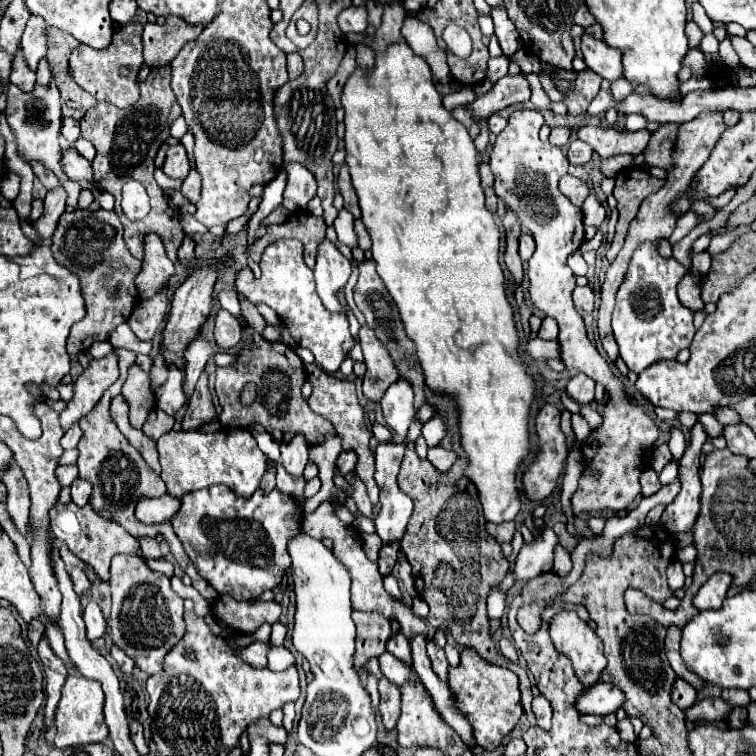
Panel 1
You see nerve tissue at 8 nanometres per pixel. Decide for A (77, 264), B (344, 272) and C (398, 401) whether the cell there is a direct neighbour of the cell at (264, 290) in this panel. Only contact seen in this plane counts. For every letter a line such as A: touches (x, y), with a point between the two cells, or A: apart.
A: apart
B: touches (321, 299)
C: apart

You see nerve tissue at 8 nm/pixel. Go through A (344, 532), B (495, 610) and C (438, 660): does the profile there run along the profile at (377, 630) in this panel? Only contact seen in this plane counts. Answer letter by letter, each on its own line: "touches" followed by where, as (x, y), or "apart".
A: touches (371, 611)
B: apart
C: apart

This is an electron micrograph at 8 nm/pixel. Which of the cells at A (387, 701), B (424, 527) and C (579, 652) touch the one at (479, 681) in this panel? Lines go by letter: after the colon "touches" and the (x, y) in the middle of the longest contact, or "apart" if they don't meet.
A: apart
B: touches (500, 667)
C: apart

